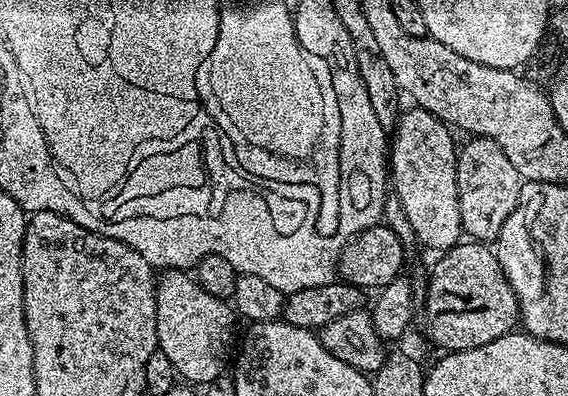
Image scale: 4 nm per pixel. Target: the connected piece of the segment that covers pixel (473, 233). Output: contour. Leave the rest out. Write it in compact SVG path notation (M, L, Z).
M472 137L469 143L456 153L456 176L458 177L458 213L463 234L469 240L491 244L502 233L506 217L514 213L522 180L518 169L510 165L506 153L494 145L494 141Z

